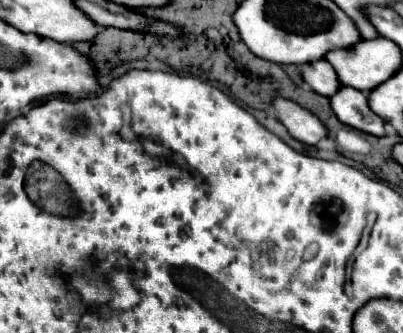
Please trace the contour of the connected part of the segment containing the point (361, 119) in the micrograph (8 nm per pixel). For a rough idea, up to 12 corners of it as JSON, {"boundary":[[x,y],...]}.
{"boundary":[[340,86],[330,108],[342,124],[384,136],[364,92]]}

